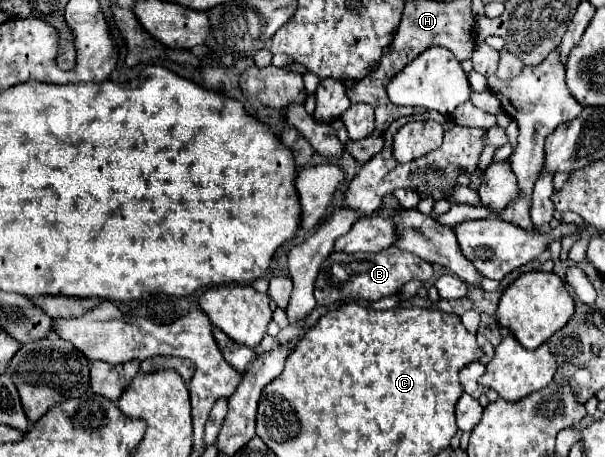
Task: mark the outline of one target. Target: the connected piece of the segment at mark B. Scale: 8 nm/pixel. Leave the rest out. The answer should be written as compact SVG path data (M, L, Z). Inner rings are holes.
M387 247L379 253L361 253L361 255L347 255L347 253L333 253L323 263L323 269L315 281L315 299L319 305L329 305L339 299L367 299L367 301L379 301L383 297L397 295L401 287L407 281L419 279L427 281L433 275L431 263L419 259L413 253L401 251L397 247ZM333 265L349 265L349 277L345 281L337 281L333 275Z

